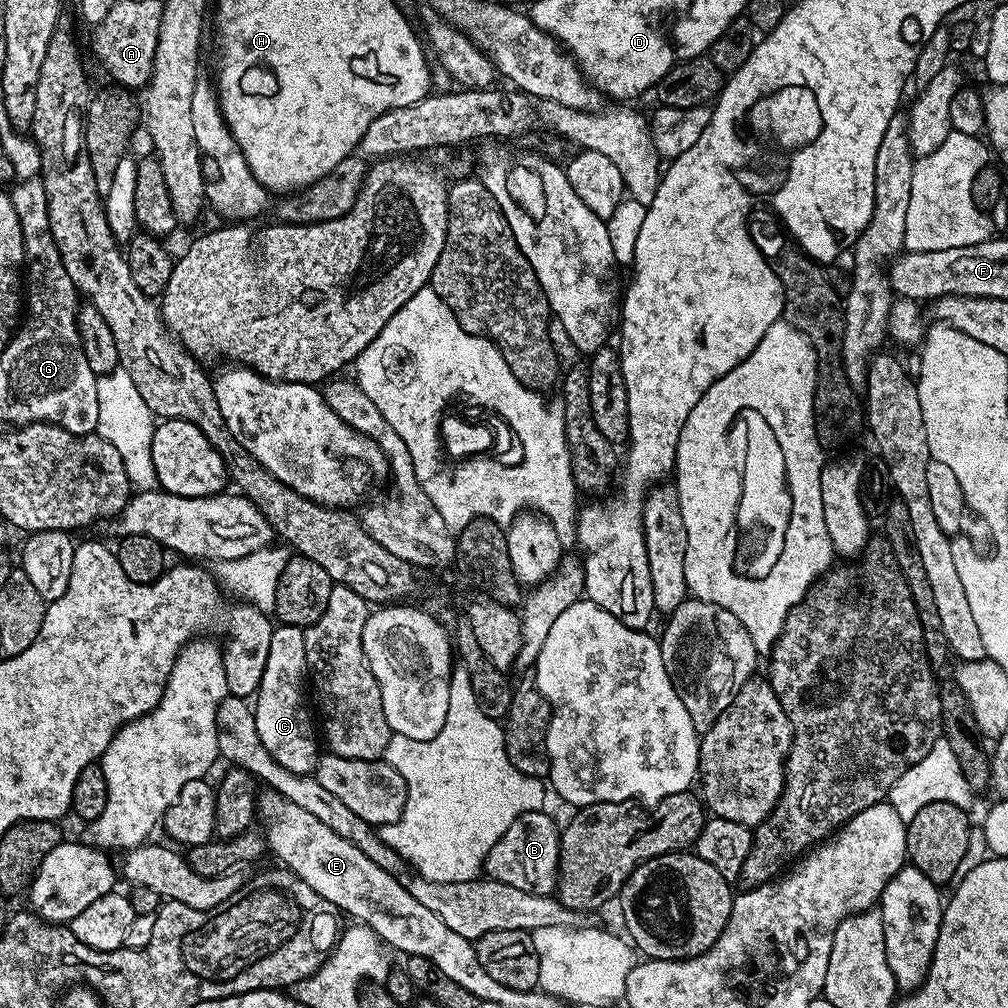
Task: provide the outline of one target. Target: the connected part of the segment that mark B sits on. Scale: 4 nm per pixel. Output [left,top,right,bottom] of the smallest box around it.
[486,811,561,896]

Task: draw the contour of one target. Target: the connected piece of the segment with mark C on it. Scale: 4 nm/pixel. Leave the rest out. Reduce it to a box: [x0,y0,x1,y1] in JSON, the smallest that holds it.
[254,623,322,776]

